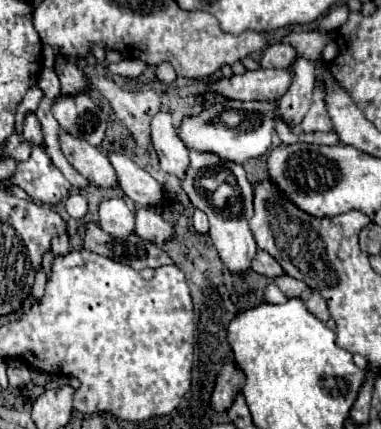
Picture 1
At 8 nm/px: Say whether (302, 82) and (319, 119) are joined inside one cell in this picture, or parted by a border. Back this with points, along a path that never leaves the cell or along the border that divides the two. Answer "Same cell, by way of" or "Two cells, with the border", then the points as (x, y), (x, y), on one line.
Two cells, with the border (289, 126), (300, 123), (310, 110), (313, 90), (319, 80)

